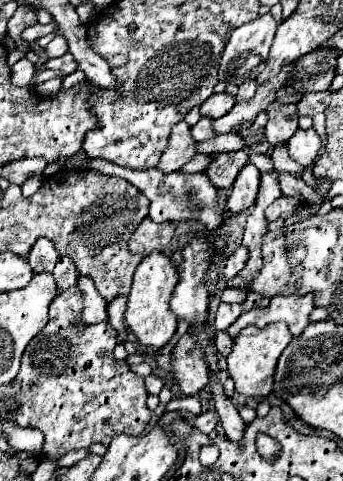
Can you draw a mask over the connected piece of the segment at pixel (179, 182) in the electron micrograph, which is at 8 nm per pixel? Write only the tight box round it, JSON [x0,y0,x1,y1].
[87,159,221,229]

